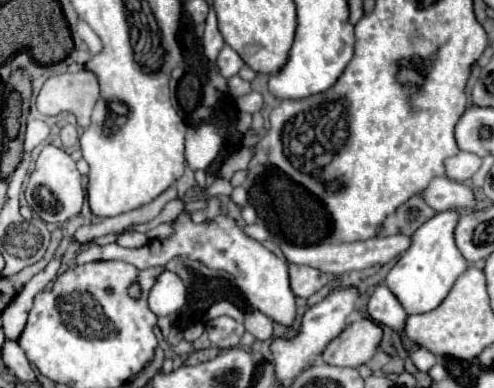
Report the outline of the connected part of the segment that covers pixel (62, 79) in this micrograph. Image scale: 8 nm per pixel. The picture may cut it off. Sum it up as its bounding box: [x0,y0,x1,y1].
[36,70,100,128]

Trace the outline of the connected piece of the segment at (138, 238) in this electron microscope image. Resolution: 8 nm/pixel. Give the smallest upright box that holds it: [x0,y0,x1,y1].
[116,232,148,248]

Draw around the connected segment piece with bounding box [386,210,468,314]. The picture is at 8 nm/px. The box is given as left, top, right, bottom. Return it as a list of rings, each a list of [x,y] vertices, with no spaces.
[[[448,210],[436,214],[432,220],[428,220],[428,224],[420,226],[412,236],[410,248],[388,272],[386,286],[398,298],[406,314],[424,314],[438,308],[448,296],[456,278],[468,268],[464,256],[460,256],[460,250],[454,244],[454,228],[458,218],[460,216],[456,210]]]

